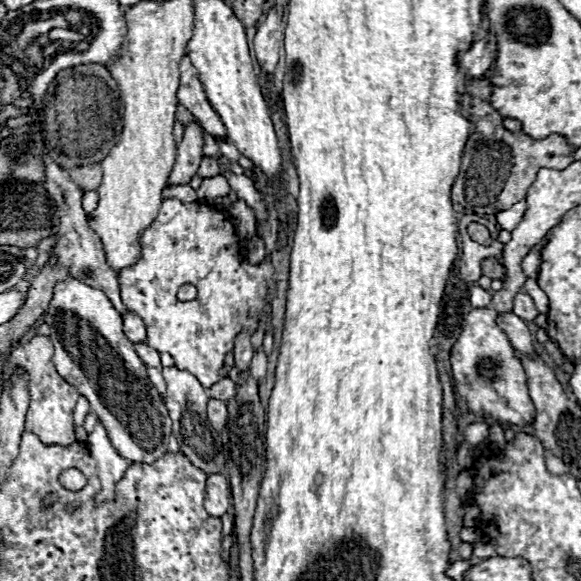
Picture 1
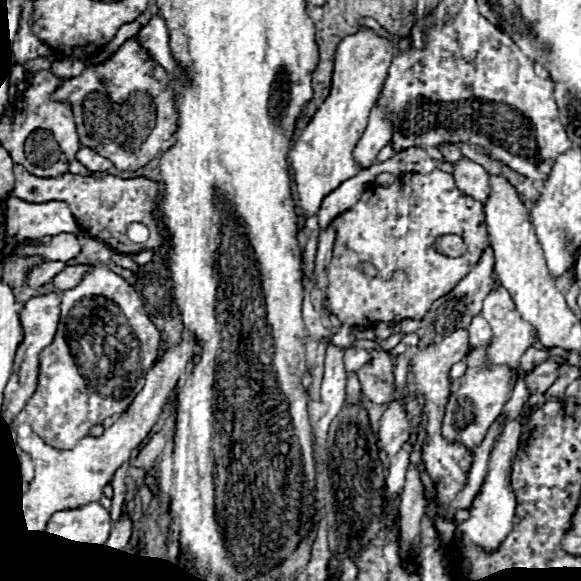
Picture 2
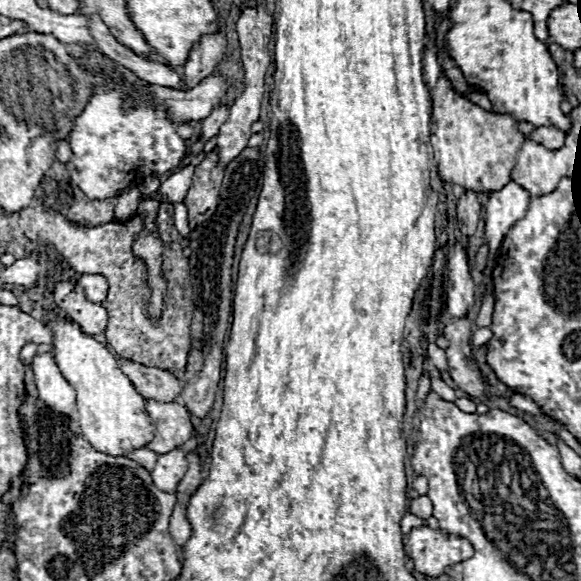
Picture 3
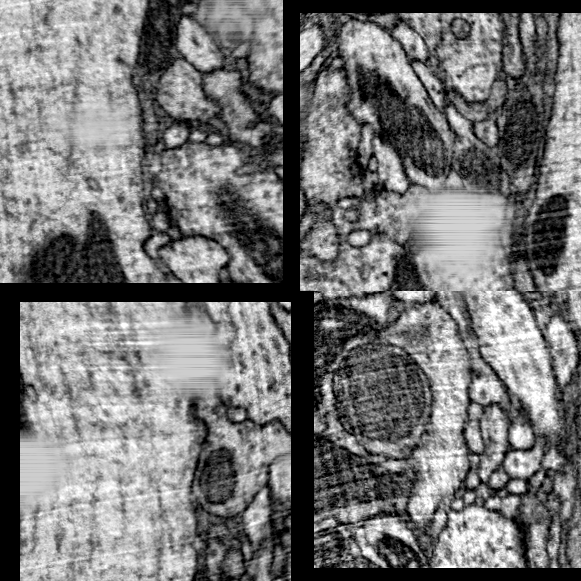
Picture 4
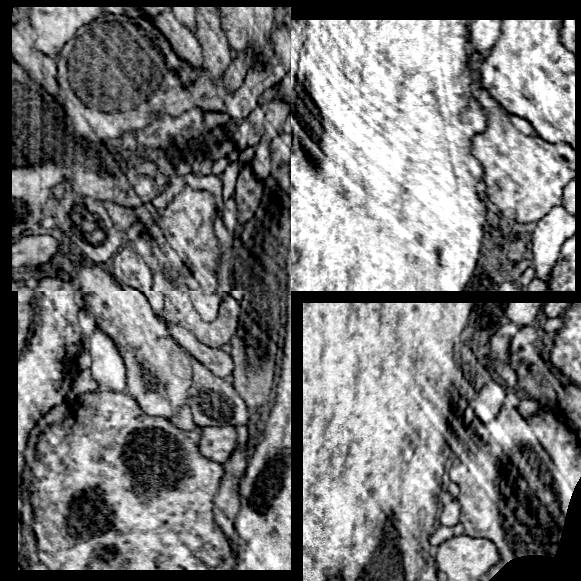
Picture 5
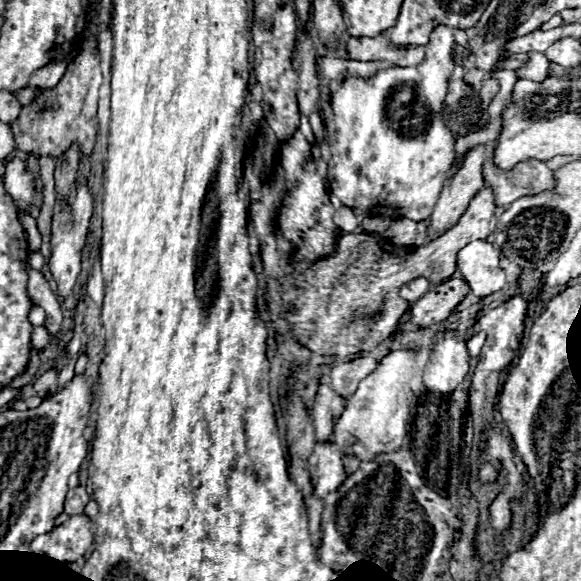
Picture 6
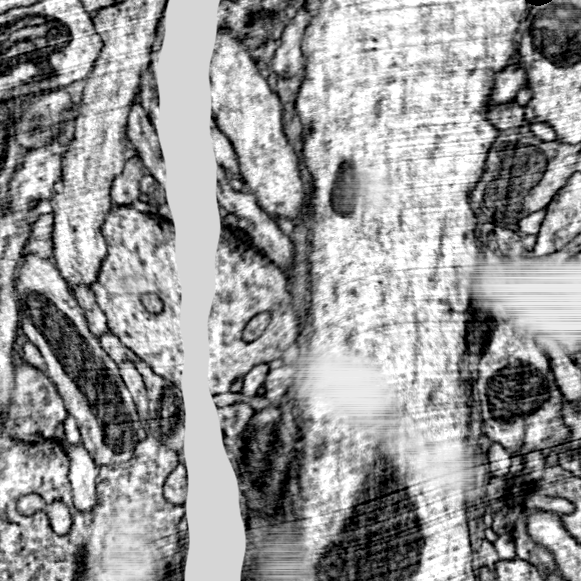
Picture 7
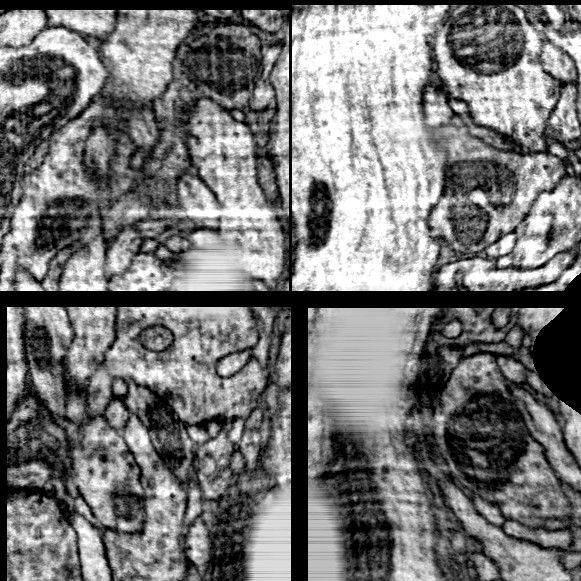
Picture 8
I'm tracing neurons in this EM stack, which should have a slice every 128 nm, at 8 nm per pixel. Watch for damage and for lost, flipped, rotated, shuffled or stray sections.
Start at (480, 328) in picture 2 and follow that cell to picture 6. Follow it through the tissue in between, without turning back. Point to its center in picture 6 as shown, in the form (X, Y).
(413, 290)

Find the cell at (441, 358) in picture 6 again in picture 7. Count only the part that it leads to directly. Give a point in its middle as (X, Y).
(83, 475)

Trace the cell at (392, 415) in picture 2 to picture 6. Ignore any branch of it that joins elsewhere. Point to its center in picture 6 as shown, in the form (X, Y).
(326, 474)

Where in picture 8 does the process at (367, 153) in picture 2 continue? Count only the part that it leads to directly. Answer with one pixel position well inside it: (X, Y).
(198, 200)

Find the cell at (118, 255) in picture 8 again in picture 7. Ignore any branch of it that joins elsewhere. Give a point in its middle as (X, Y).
(126, 189)

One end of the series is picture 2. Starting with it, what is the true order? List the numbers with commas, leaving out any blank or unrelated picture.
2, 8, 7, 1, 4, 5, 3, 6

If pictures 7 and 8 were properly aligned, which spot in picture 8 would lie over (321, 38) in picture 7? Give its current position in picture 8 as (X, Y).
(282, 82)

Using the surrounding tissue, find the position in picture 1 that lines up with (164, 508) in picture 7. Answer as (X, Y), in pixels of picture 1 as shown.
(205, 518)

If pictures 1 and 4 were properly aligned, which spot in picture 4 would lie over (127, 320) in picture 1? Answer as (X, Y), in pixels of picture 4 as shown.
(407, 47)

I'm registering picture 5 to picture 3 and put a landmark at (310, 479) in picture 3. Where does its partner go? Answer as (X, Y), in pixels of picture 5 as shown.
(346, 486)

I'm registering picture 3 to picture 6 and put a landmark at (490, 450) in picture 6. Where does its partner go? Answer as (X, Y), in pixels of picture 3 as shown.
(0, 438)

